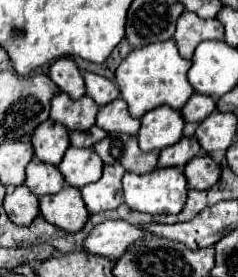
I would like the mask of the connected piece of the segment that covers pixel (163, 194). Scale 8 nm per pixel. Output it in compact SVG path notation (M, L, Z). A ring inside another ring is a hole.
M153 169L151 173L123 175L125 203L141 213L179 213L187 199L183 169Z

